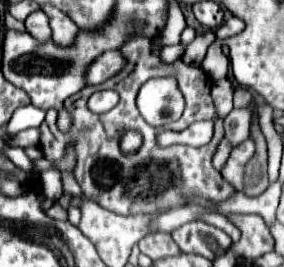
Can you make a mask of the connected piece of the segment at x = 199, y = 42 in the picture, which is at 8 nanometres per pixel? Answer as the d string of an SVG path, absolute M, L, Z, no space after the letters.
M210 30L205 34L196 35L196 38L188 45L182 58L186 64L200 67L200 62L204 59L208 46L216 39L213 32Z

